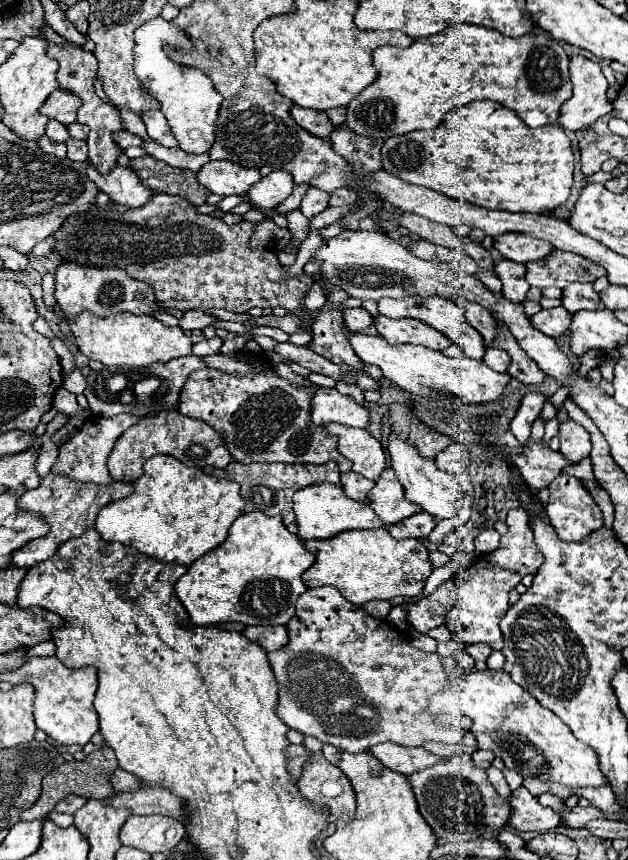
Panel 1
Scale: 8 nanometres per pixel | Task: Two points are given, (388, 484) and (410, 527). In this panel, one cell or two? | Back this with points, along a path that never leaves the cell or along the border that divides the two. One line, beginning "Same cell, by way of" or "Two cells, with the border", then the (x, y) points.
Two cells, with the border (388, 527), (403, 521), (403, 519), (407, 519), (407, 517), (411, 517), (411, 515), (415, 515), (415, 513), (420, 513), (422, 510)

